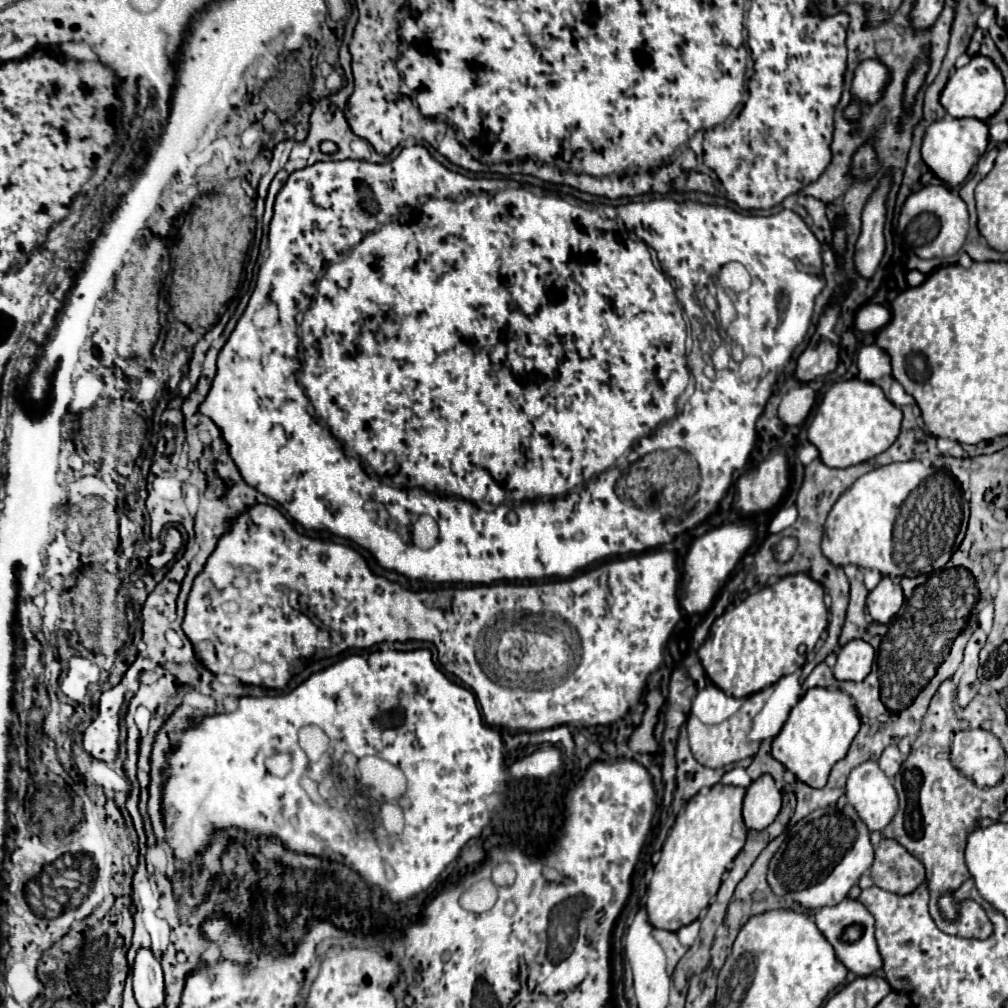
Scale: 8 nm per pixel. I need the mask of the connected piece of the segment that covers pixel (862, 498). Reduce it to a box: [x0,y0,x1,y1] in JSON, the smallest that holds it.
[822,460,968,576]

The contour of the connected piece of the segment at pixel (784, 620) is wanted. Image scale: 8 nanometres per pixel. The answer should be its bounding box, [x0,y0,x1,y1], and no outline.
[698,574,828,698]

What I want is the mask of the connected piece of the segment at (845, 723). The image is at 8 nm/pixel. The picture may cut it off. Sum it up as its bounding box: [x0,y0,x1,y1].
[772,688,860,788]

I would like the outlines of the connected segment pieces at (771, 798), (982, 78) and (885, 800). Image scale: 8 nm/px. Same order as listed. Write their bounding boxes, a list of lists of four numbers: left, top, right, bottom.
[[744,776,782,830],[940,56,1006,120],[846,760,898,832]]

